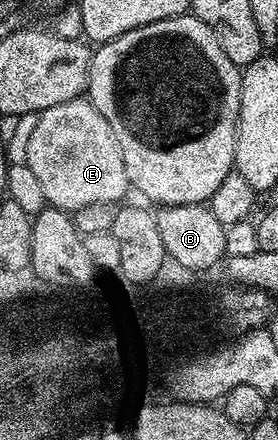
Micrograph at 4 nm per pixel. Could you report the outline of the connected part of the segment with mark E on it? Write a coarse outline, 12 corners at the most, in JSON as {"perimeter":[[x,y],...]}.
{"perimeter":[[88,98],[34,119],[25,164],[70,214],[131,188]]}

